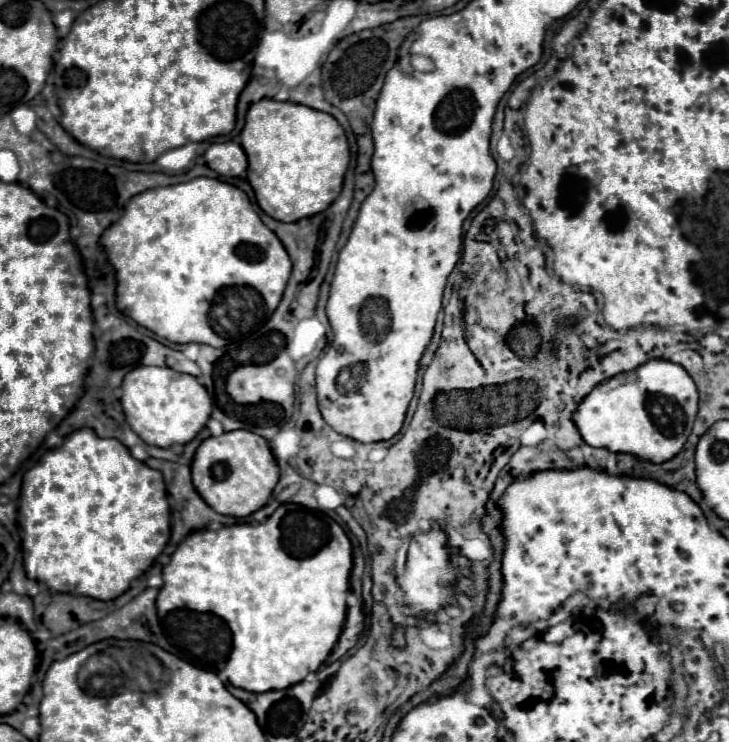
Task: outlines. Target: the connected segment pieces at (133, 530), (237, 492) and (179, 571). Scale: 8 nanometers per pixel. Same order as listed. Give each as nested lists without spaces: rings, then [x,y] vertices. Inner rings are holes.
[[[79,429],[65,437],[63,445],[47,451],[23,477],[18,522],[22,529],[25,573],[29,579],[47,583],[53,591],[87,595],[113,601],[123,595],[131,581],[143,575],[169,541],[169,501],[163,477],[157,469],[131,457],[117,439],[101,439],[91,429]]]
[[[245,429],[205,439],[195,453],[191,471],[193,485],[205,503],[213,511],[231,517],[247,517],[261,509],[279,481],[279,467],[267,441]]]
[[[287,503],[257,525],[243,523],[219,531],[199,529],[189,533],[171,555],[169,565],[163,567],[165,585],[157,597],[157,613],[163,629],[169,631],[165,635],[175,653],[201,669],[223,671],[231,685],[251,693],[287,689],[317,671],[341,635],[353,567],[349,537],[335,519],[323,515]]]

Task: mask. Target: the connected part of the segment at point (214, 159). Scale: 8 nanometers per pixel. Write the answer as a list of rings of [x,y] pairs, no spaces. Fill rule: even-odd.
[[[233,141],[213,143],[205,151],[205,161],[221,177],[239,177],[247,171],[247,155],[243,147]]]

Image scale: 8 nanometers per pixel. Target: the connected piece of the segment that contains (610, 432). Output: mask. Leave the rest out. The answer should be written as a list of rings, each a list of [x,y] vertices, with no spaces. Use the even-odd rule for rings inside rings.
[[[653,359],[597,385],[577,407],[573,421],[591,447],[629,453],[649,463],[665,463],[683,449],[693,429],[697,403],[697,387],[689,373],[677,363]]]

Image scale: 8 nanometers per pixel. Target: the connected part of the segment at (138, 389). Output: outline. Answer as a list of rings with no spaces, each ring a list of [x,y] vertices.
[[[139,365],[123,379],[121,405],[129,427],[155,447],[171,447],[189,443],[207,423],[211,415],[211,397],[195,377],[177,373],[169,367]]]

